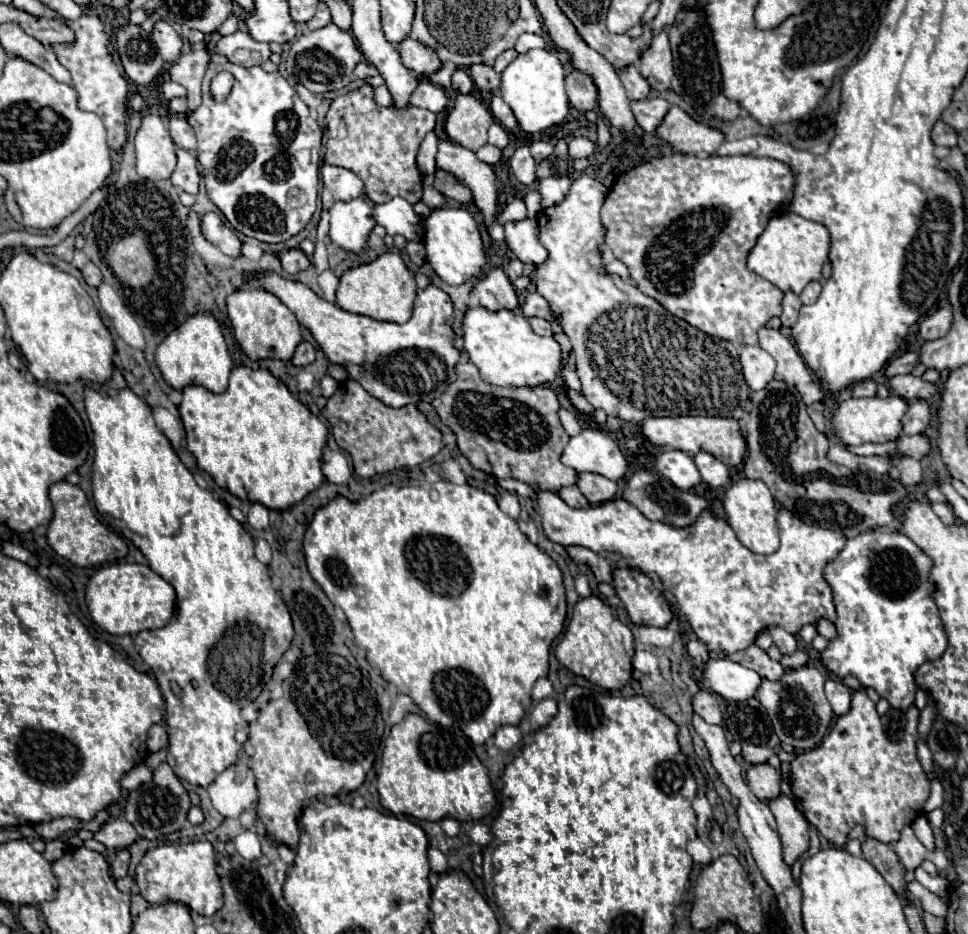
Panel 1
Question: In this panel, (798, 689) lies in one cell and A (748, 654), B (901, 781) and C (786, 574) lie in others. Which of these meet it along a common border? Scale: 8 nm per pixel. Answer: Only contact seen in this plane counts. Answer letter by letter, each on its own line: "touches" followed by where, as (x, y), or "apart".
A: touches (775, 679)
B: touches (822, 740)
C: apart

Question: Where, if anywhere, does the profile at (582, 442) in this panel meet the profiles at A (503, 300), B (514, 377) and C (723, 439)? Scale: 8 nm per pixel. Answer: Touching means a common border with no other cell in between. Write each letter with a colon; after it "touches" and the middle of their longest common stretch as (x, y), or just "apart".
A: apart
B: apart
C: apart

